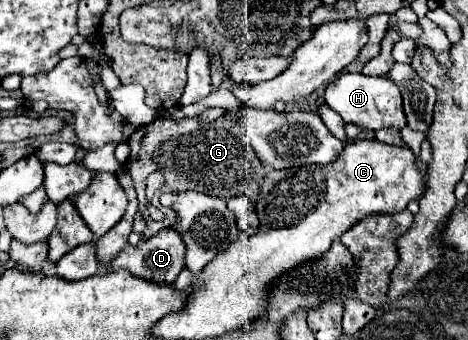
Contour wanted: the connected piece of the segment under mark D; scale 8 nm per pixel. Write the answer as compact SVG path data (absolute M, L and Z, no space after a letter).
M164 228L156 236L140 240L136 246L126 244L122 254L114 258L110 272L126 268L146 280L174 282L184 268L184 256L186 248L180 234L172 228Z

